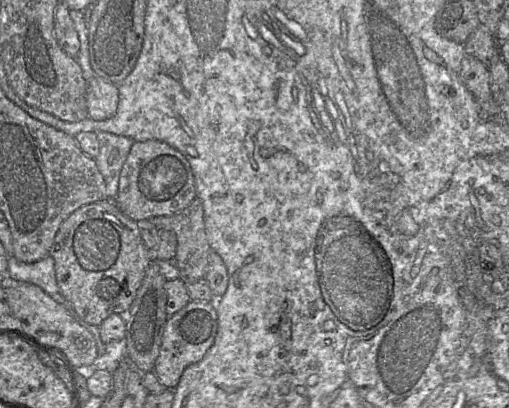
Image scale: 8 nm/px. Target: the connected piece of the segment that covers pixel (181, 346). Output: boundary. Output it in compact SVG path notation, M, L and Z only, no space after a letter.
M190 300L183 308L169 316L162 335L159 355L154 364L154 373L168 389L174 389L185 368L199 362L212 346L217 332L215 301Z

